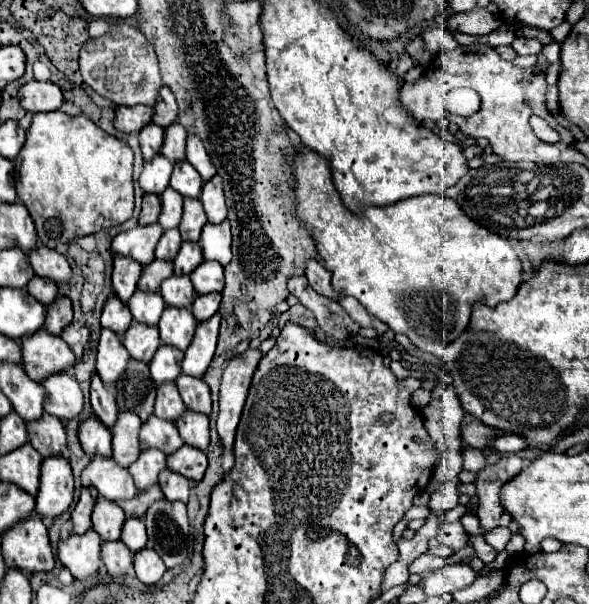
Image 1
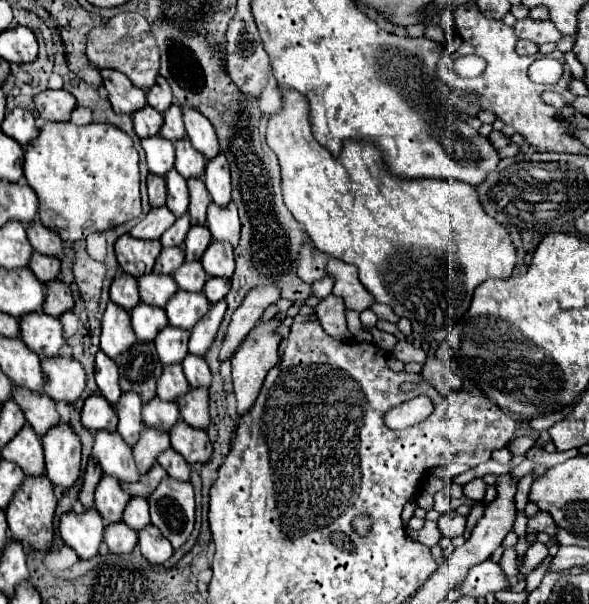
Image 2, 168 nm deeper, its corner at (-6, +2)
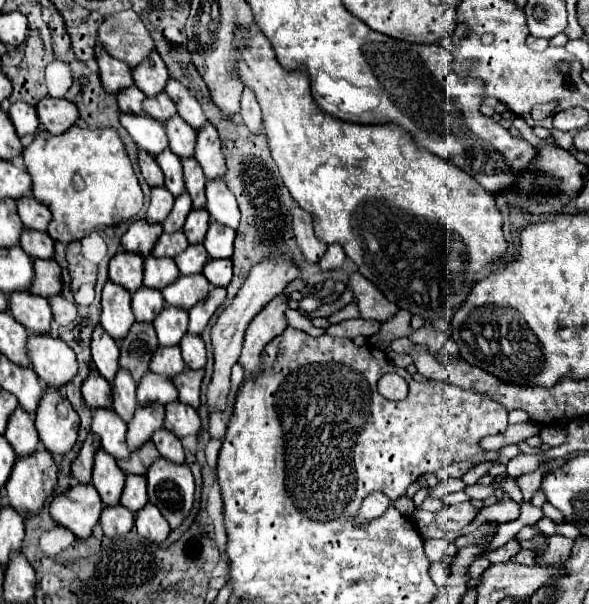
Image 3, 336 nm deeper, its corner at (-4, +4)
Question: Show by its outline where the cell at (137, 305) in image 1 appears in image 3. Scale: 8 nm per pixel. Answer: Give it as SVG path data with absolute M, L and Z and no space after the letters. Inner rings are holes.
M152 254L144 262L144 286L162 290L180 276L180 270L172 258L154 258Z

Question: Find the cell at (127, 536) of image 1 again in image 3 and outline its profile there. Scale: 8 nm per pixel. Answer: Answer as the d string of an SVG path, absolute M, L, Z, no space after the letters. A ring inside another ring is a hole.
M136 474L126 476L126 486L124 486L120 504L124 504L132 512L138 512L140 508L146 506L146 502L148 502L148 496L146 496L146 478L140 478Z

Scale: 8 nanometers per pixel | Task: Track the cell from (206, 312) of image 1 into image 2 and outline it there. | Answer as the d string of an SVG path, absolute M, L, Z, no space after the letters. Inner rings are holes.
M208 278L204 286L204 294L210 300L210 304L220 302L230 290L230 280L228 278Z

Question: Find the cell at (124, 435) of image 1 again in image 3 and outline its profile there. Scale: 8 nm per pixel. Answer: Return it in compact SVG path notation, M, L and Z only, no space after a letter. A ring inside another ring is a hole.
M118 370L116 380L112 382L112 396L114 396L114 410L124 422L130 422L136 410L136 382L128 370Z

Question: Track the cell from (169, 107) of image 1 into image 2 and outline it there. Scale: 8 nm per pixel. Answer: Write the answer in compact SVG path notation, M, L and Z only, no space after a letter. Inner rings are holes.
M158 76L156 84L148 90L146 96L148 96L148 104L154 110L158 110L160 114L164 114L172 106L172 88L168 86L168 82L162 76Z

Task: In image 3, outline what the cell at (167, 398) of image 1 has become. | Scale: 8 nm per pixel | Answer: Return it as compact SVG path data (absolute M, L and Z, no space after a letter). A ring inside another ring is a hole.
M158 346L156 354L152 356L152 362L150 362L152 372L168 376L168 378L180 374L184 368L186 368L186 364L182 360L180 346L172 346L172 348L170 346Z

